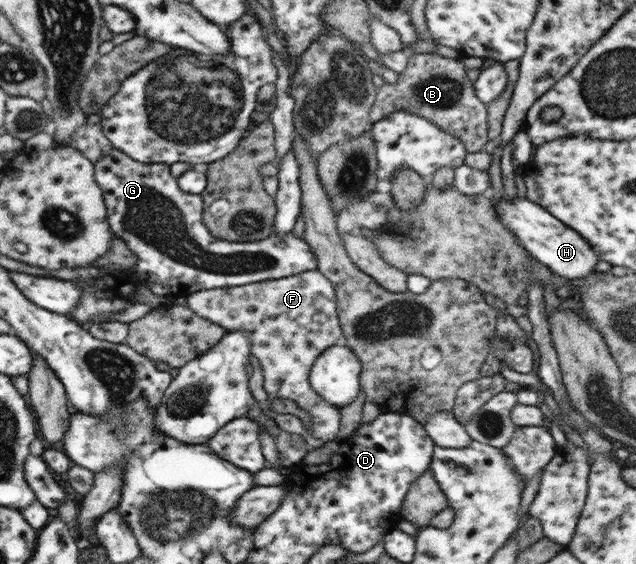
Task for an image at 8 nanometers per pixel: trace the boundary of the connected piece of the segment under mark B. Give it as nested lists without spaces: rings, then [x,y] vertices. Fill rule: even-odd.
[[[435,53],[410,54],[406,70],[399,74],[397,83],[382,85],[371,107],[370,122],[384,119],[400,110],[422,116],[448,134],[458,137],[467,153],[484,151],[488,140],[488,112],[475,93],[460,59],[442,57]]]

